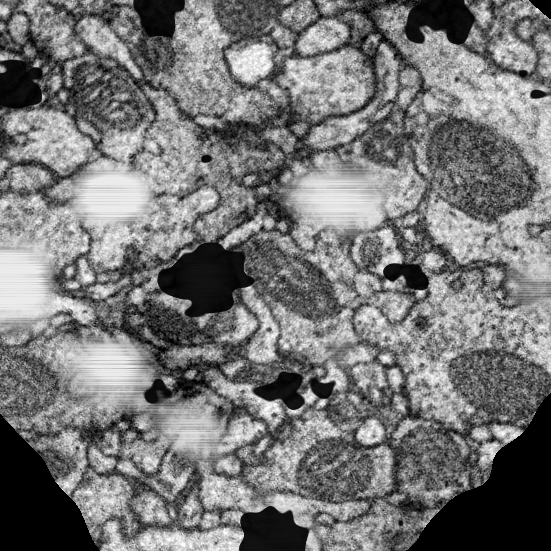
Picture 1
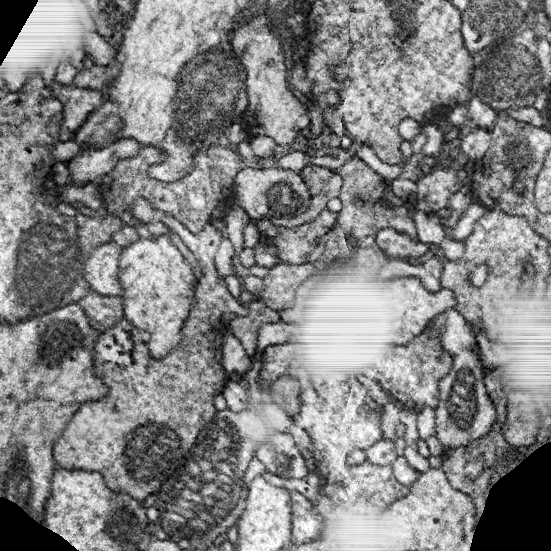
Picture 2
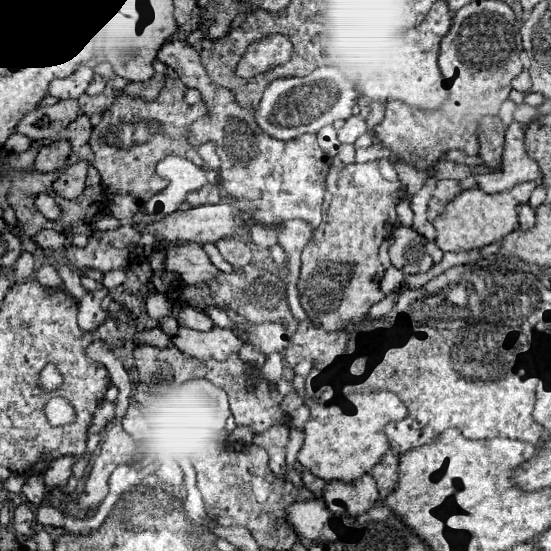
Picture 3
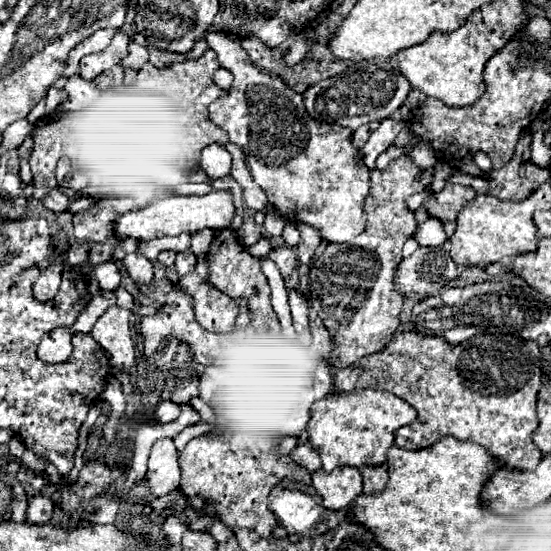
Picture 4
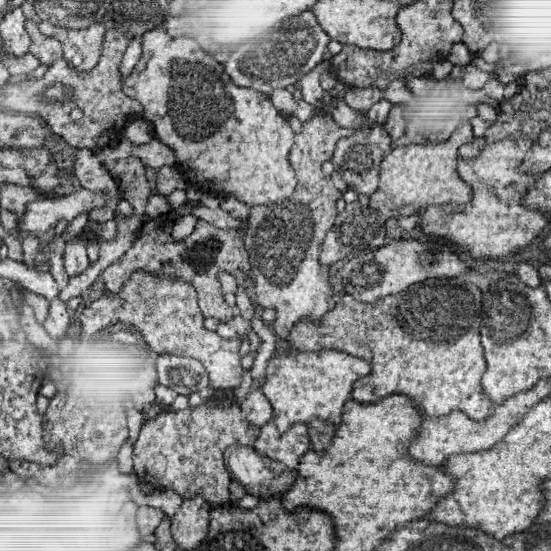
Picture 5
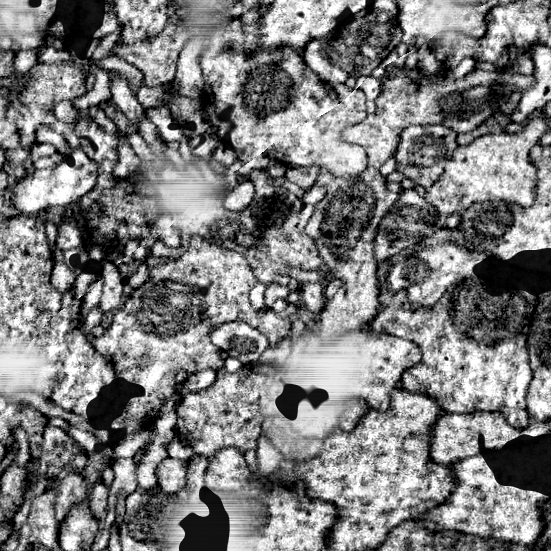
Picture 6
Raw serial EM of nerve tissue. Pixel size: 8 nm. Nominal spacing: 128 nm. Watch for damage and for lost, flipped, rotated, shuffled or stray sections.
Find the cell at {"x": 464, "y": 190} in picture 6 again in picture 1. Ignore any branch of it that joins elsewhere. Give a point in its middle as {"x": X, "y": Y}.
{"x": 53, "y": 138}

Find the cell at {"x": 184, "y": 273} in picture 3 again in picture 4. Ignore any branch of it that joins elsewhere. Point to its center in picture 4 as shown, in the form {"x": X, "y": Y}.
{"x": 233, "y": 271}

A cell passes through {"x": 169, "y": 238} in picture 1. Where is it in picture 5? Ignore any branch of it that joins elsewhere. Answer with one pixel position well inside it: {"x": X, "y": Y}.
{"x": 283, "y": 241}

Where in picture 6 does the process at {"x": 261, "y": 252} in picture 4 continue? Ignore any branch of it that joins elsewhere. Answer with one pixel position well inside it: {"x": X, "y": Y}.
{"x": 240, "y": 198}

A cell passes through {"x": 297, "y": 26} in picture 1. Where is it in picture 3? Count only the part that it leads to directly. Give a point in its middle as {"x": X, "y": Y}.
{"x": 386, "y": 474}

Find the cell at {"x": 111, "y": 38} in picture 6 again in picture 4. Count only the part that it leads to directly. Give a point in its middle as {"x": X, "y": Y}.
{"x": 139, "y": 55}

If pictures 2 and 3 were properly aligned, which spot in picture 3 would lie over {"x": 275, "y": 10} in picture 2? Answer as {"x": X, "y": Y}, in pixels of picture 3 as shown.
{"x": 48, "y": 498}

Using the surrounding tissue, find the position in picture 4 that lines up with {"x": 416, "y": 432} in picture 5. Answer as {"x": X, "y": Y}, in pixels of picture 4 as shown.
{"x": 458, "y": 484}

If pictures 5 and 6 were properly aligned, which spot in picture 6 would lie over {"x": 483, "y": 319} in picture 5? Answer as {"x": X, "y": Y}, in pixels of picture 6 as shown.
{"x": 537, "y": 320}

